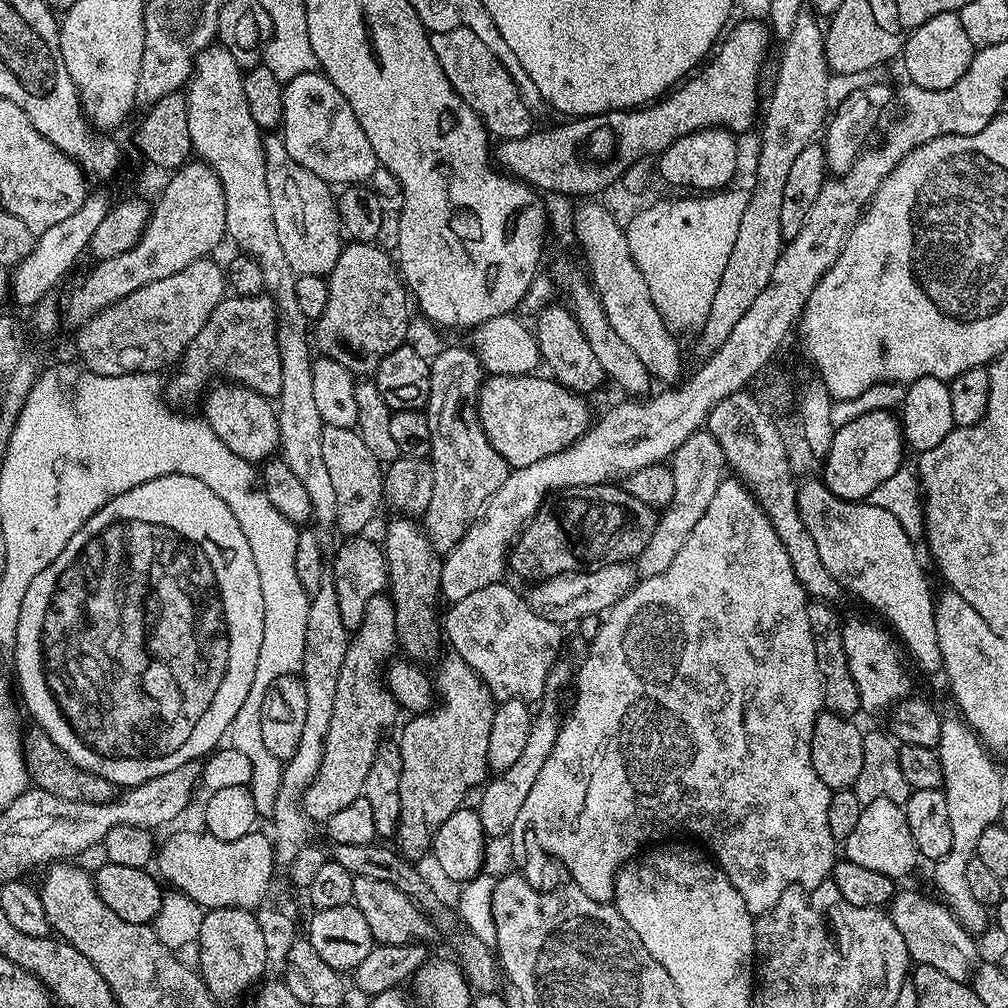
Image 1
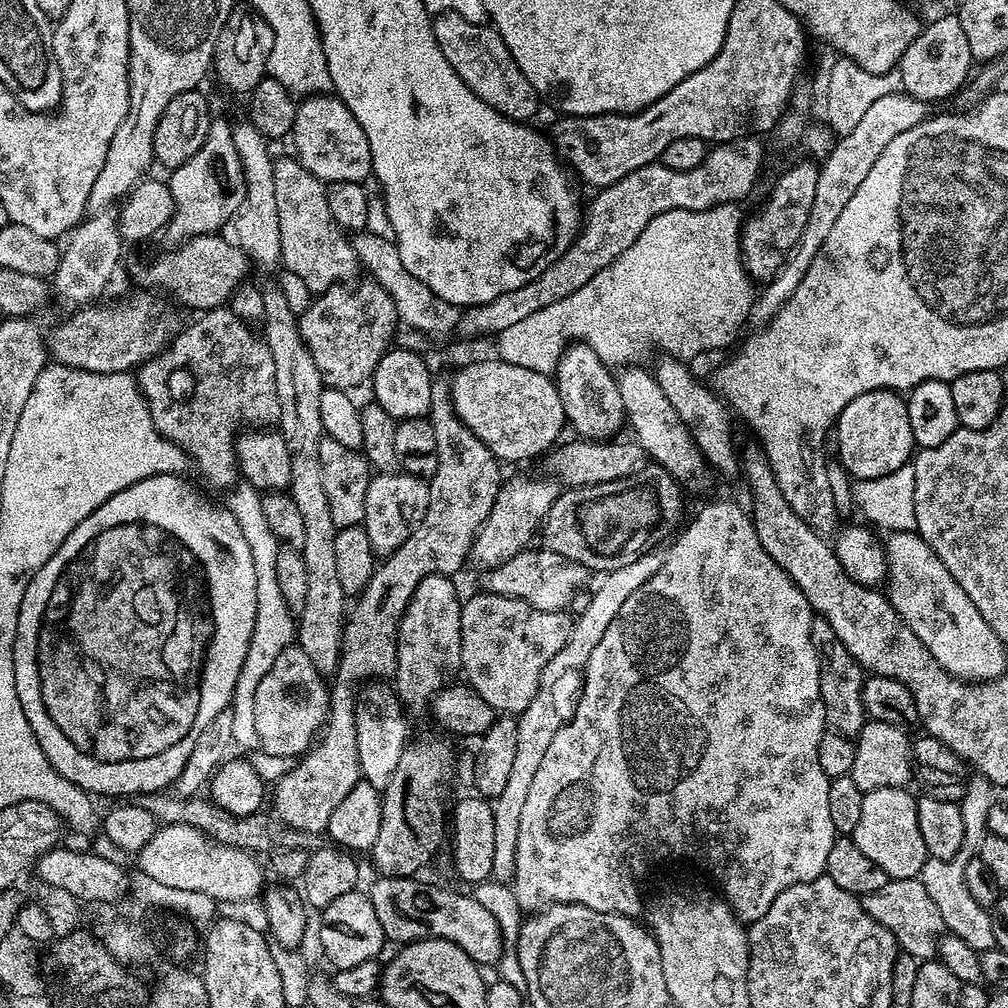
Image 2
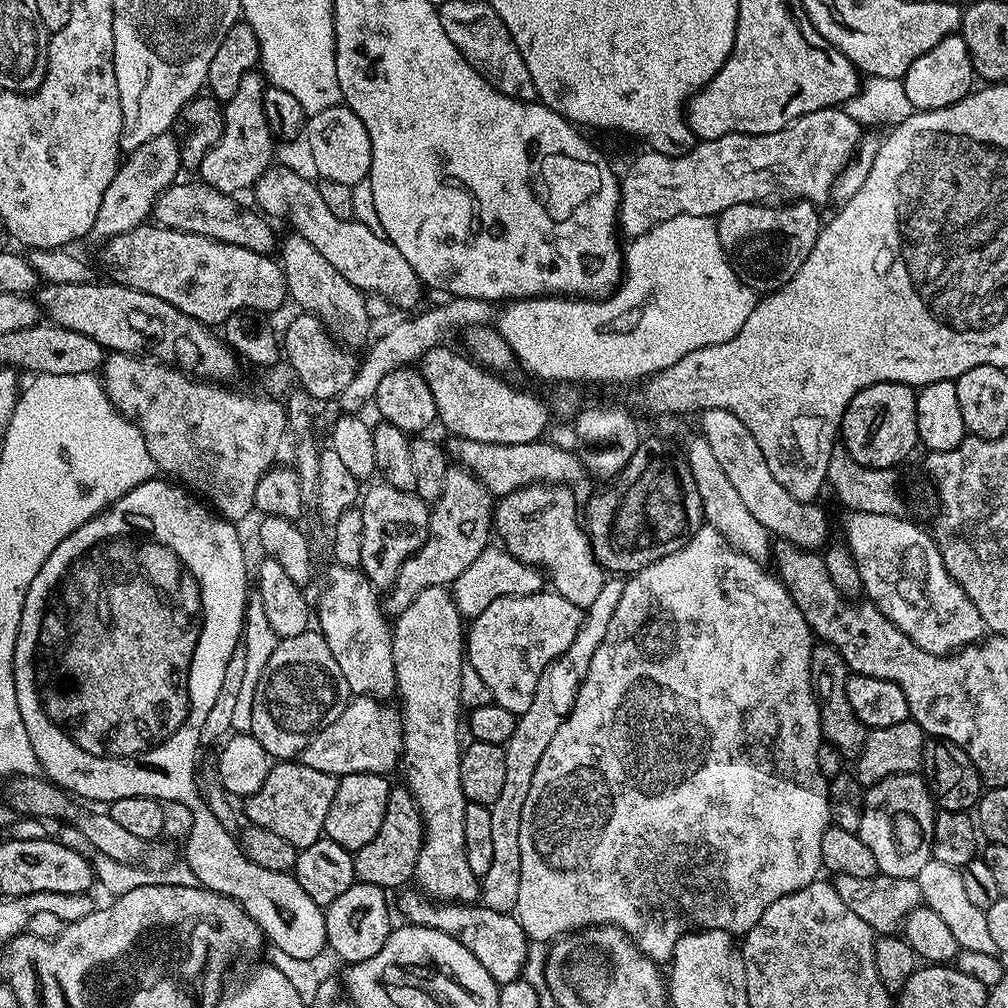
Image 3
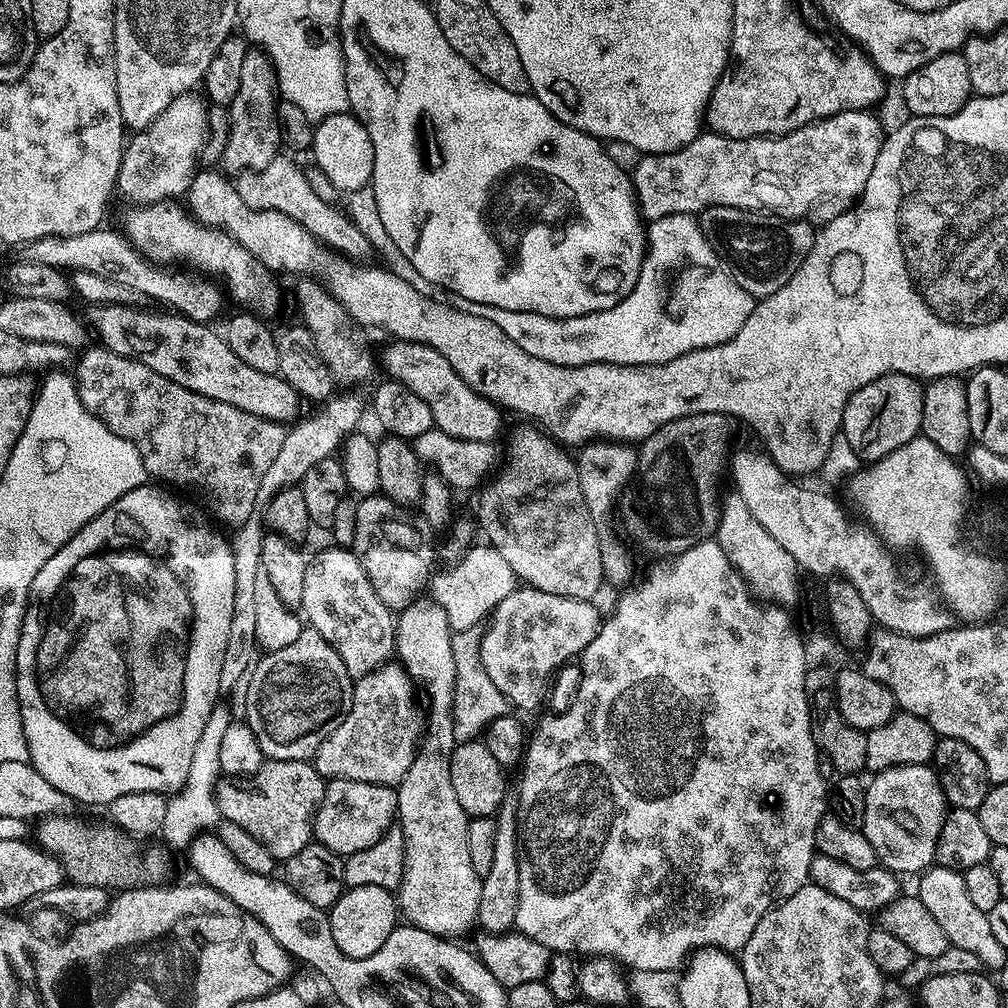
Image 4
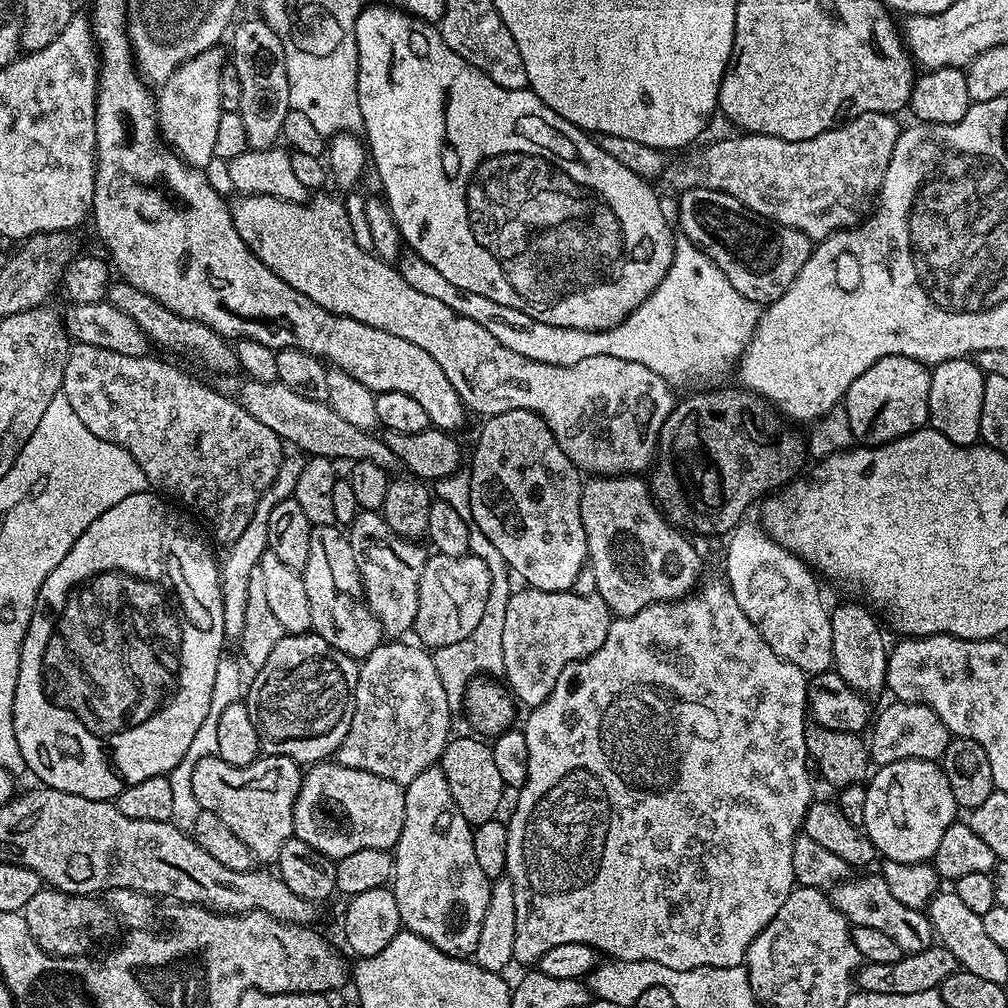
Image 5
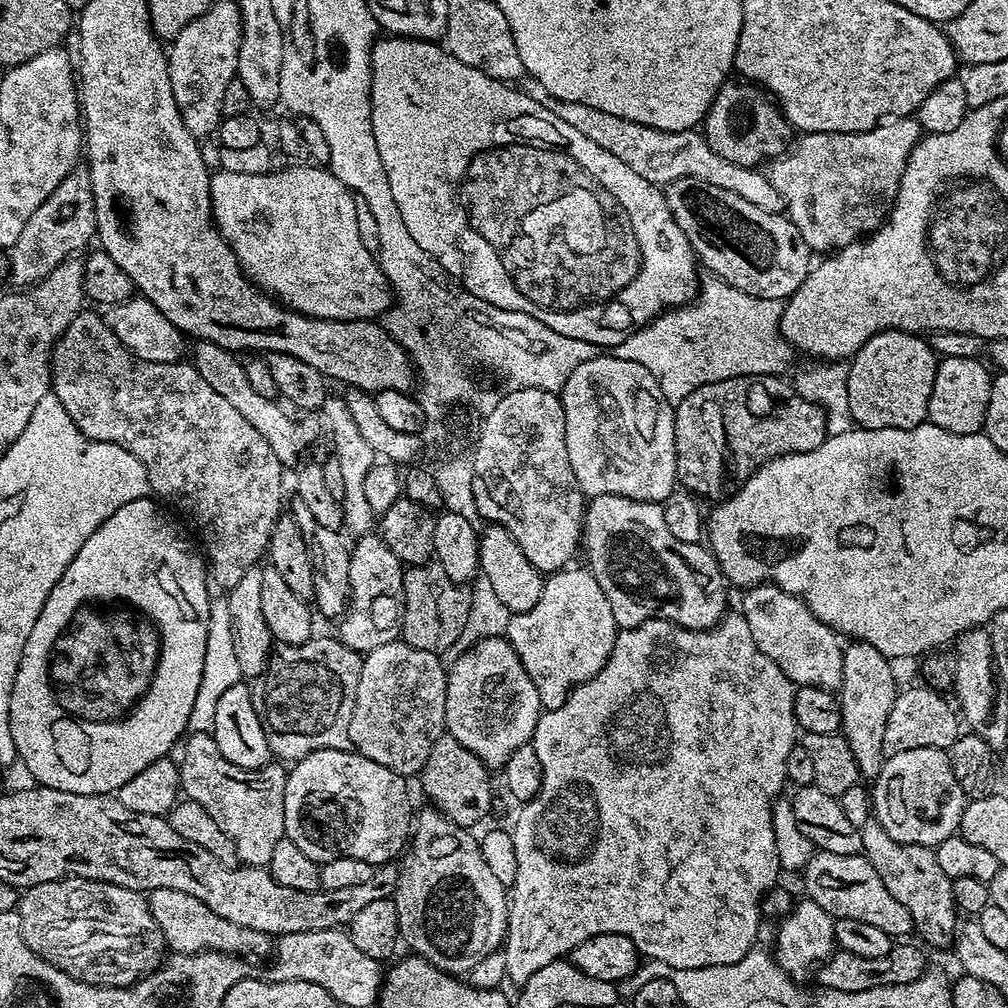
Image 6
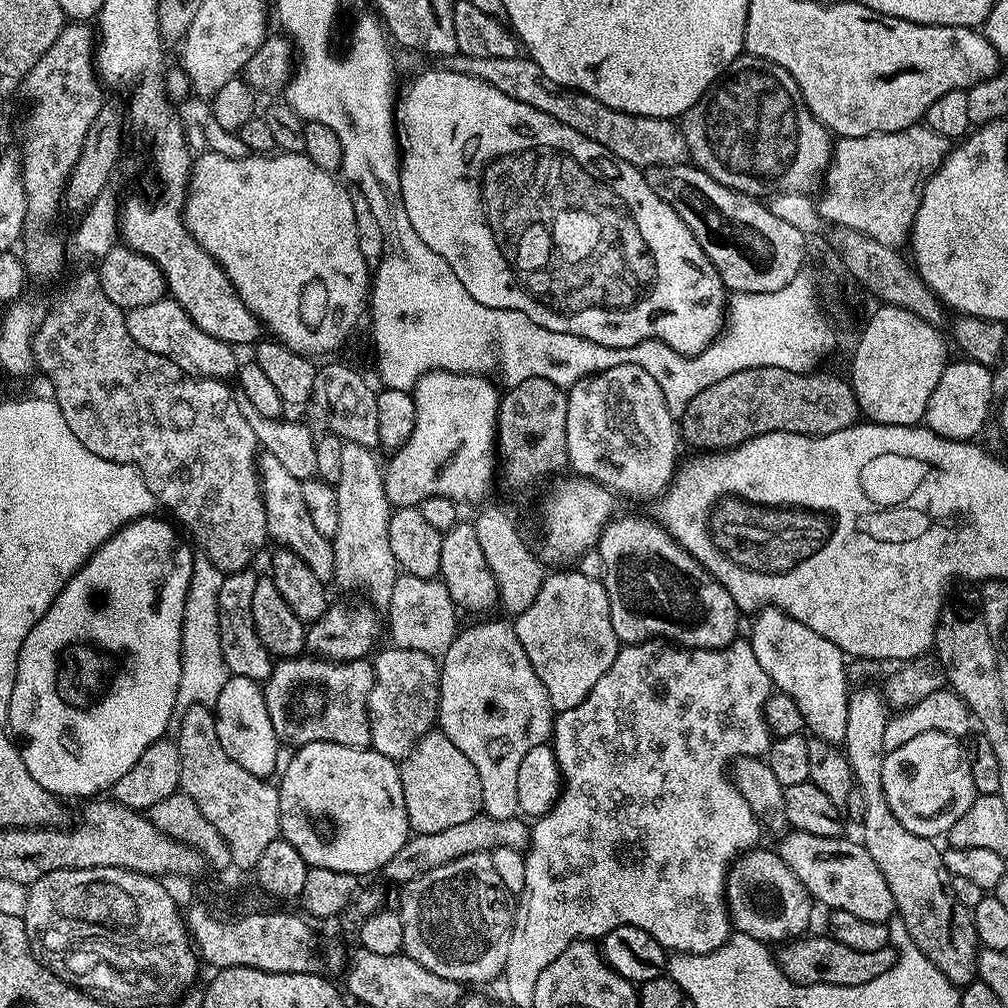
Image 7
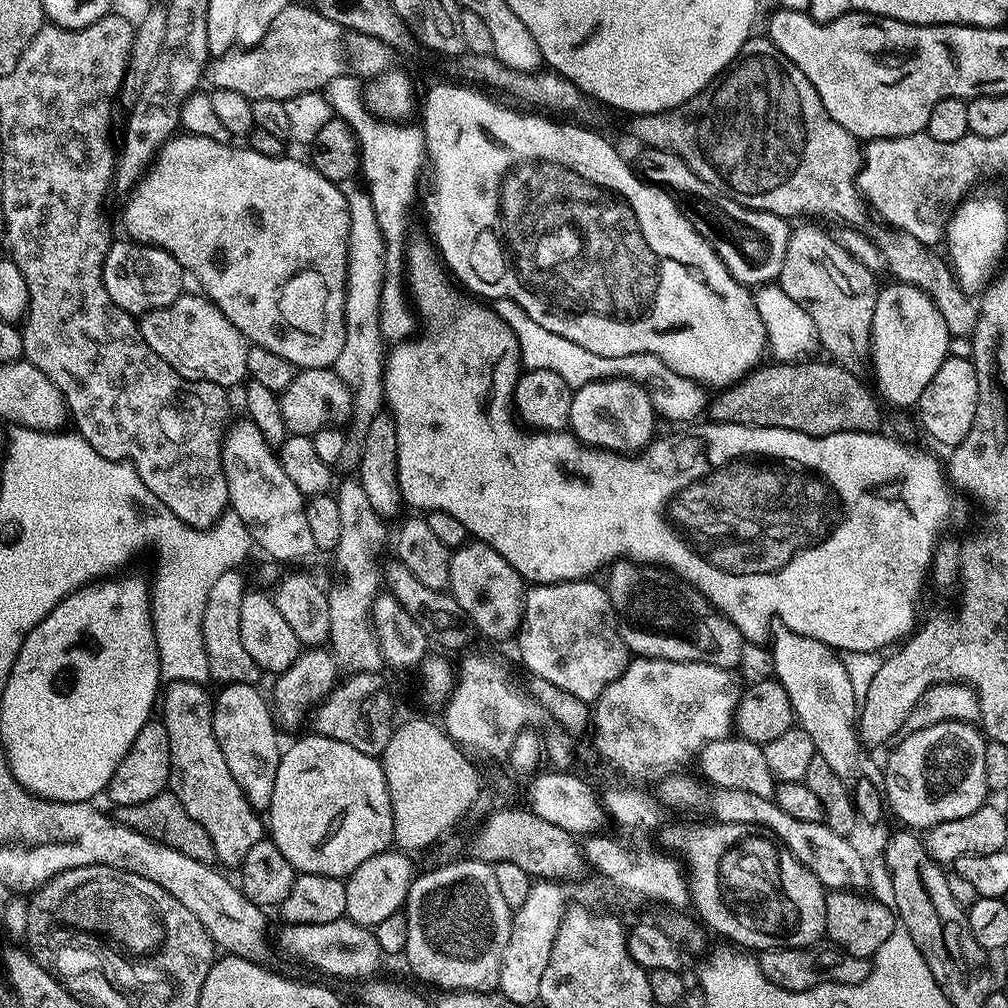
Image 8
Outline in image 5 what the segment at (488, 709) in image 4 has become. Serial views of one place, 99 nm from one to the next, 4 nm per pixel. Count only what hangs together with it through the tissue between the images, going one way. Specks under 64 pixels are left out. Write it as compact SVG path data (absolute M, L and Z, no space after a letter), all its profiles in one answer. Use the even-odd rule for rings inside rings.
M457 472L441 478L435 483L434 494L457 511L462 522L466 522L470 530L470 542L468 550L471 555L476 556L488 566L491 576L490 594L486 601L484 613L472 632L471 636L462 642L451 644L448 647L435 649L432 654L433 662L446 693L446 699L451 711L459 713L465 705L465 694L468 685L482 675L494 678L501 677L504 672L504 659L502 658L503 627L506 623L506 609L509 598L512 596L513 587L510 586L512 579L509 565L505 562L502 553L495 547L494 543L487 538L486 534L480 530L478 524L474 522L472 507L470 506L470 478L467 473Z

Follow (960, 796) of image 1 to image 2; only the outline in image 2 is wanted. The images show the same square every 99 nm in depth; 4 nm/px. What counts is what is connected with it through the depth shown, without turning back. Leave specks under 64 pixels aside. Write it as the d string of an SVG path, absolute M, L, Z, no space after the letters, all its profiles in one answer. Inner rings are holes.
M973 775L966 786L966 794L958 801L962 810L962 830L964 831L964 841L958 854L954 854L954 858L949 860L929 858L919 874L920 882L926 886L931 900L938 906L945 929L951 935L962 938L962 942L966 942L966 946L970 946L979 953L996 947L996 939L994 938L991 911L978 906L978 902L974 902L974 898L970 894L970 889L966 887L966 862L974 859L978 846L990 834L988 819L993 799L994 785L985 776Z

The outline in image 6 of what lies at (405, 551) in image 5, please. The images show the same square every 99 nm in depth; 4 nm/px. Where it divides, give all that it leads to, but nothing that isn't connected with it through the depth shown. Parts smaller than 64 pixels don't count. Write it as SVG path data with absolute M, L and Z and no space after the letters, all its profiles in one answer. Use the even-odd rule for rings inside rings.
M364 534L351 549L350 586L352 592L348 596L348 606L343 616L339 617L340 624L334 629L337 640L350 646L350 650L365 654L383 646L386 643L401 639L404 627L404 573L405 565L386 546L386 542L378 534Z

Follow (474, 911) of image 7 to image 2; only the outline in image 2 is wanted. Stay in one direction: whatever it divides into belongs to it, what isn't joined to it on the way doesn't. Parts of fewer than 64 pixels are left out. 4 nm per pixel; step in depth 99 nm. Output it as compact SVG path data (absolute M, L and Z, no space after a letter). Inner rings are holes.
M446 576L423 577L414 590L410 602L402 615L401 626L397 634L397 670L394 675L394 687L405 709L429 707L430 701L441 688L455 681L461 675L460 655L462 654L462 630L460 629L460 610L462 596L456 593L453 581Z

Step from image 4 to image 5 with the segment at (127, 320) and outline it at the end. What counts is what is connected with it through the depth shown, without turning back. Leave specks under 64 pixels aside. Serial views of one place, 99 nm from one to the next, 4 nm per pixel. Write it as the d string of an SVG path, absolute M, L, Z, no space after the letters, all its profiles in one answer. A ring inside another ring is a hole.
M249 378L244 382L240 388L240 396L238 395L239 404L250 414L254 414L254 418L258 418L262 426L267 426L278 434L281 441L302 448L300 450L307 455L337 461L369 463L389 474L401 469L400 459L385 439L378 439L367 429L346 422L346 418L340 417L327 402L314 402L310 398L302 398L302 394L294 394L290 386L279 382L263 384Z

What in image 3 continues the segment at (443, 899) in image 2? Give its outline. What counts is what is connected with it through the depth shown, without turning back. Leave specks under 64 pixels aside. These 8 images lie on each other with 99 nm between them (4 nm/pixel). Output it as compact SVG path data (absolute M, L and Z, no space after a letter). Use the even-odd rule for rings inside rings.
M412 888L400 895L398 906L409 924L430 927L448 934L466 946L474 957L482 962L482 967L498 985L509 984L521 979L530 953L530 940L517 922L515 915L488 909L472 904L440 902L427 897L423 892Z

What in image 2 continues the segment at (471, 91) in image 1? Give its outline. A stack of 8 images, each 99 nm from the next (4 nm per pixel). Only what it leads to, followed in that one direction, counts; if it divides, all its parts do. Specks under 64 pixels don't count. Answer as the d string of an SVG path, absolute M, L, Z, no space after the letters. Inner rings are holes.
M442 12L433 19L432 29L434 38L438 38L438 46L442 46L442 54L446 54L446 62L454 66L458 78L462 78L486 106L511 120L531 121L531 116L542 105L542 98L534 86L530 86L526 74L522 74L518 62L514 62L506 42L495 28L487 23L466 22L466 18L456 12Z

